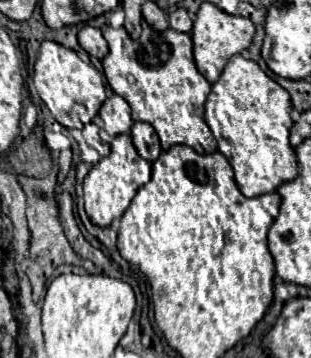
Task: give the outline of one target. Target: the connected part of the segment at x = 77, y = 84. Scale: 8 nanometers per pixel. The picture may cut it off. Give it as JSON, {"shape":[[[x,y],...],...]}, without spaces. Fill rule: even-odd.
{"shape":[[[50,40],[42,42],[40,46],[40,56],[34,66],[34,86],[48,110],[52,112],[52,116],[66,128],[74,128],[72,114],[79,115],[82,123],[90,122],[98,114],[102,102],[106,100],[102,74],[92,64],[84,62],[74,50]]]}

